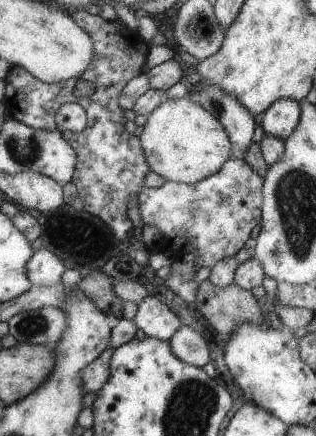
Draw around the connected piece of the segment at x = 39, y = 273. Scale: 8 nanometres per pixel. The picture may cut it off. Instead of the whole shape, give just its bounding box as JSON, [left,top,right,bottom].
[27,248,66,286]

